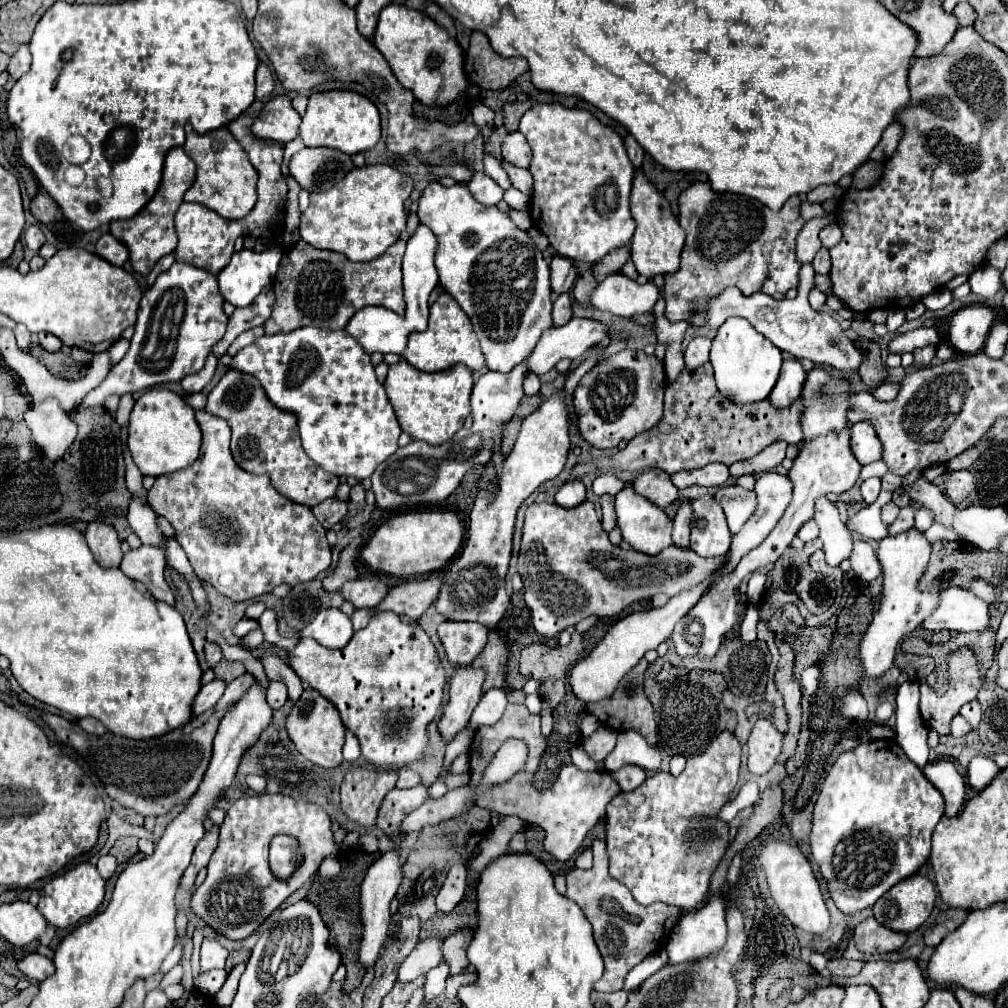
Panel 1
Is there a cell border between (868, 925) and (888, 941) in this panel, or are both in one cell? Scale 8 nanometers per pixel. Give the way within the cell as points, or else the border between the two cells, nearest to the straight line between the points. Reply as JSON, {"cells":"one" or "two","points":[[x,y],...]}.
{"cells":"one","points":[[872,938]]}

